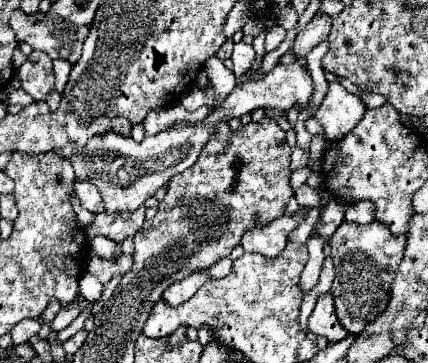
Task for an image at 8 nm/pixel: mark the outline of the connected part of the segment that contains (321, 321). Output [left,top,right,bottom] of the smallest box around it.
[307,292,347,342]

